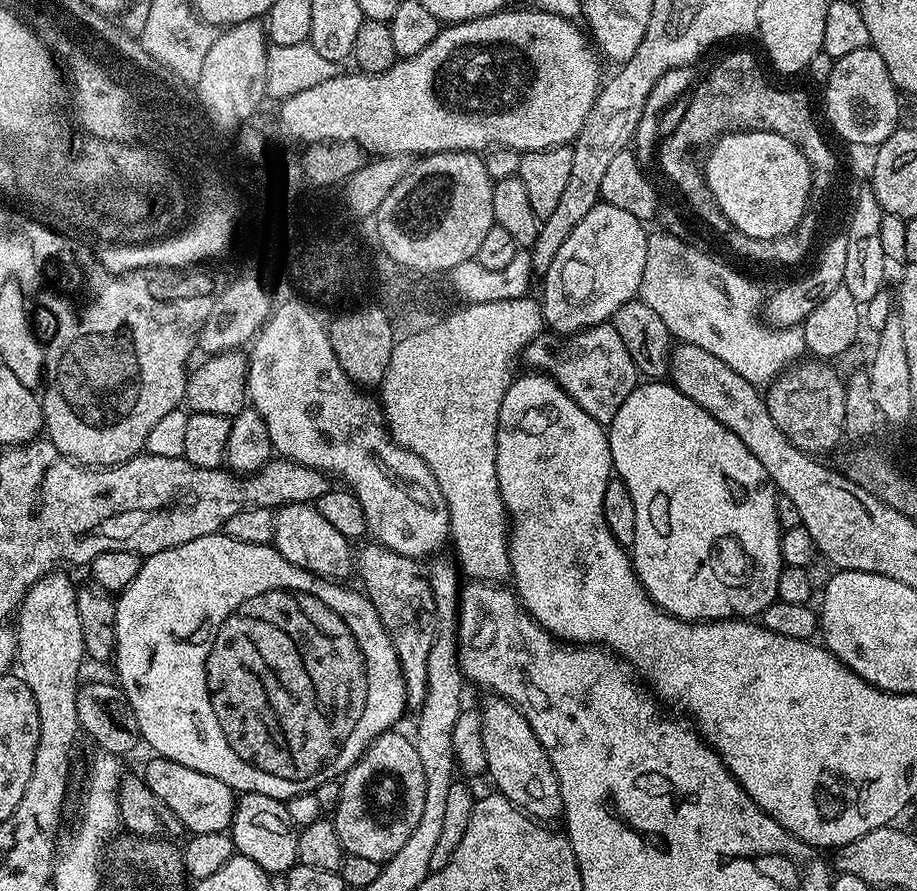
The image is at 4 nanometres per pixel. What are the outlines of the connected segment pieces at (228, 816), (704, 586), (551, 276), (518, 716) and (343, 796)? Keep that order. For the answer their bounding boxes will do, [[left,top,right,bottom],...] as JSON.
[[142,755,237,834],[606,382,785,622],[541,202,649,335],[478,694,564,822],[334,730,426,865]]

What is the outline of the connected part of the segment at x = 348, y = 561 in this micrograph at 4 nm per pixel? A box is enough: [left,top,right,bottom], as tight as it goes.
[272,504,354,581]

